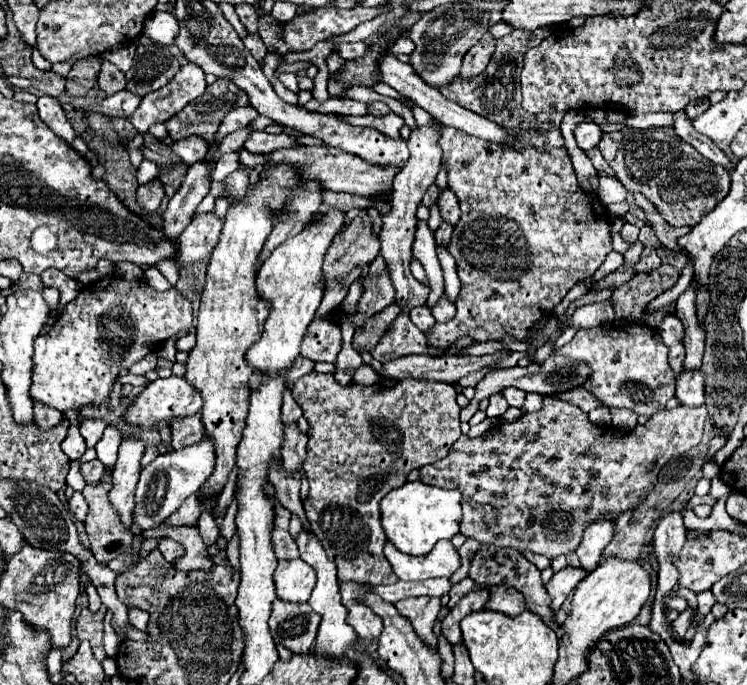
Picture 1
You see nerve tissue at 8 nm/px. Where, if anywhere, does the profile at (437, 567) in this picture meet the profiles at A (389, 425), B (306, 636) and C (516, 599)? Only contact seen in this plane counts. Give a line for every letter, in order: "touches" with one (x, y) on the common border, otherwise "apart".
A: touches (389, 561)
B: apart
C: apart

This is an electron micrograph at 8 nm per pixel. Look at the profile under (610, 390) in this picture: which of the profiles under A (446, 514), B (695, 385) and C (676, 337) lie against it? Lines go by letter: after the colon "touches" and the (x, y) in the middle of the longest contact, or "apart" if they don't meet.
A: apart
B: touches (675, 385)
C: touches (667, 352)

